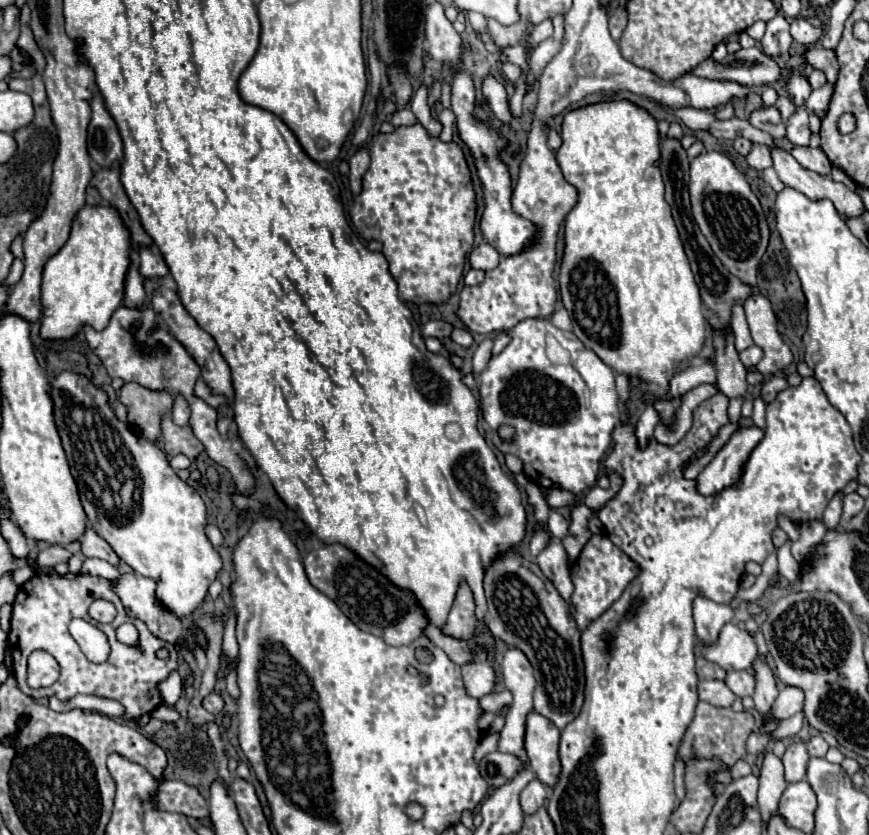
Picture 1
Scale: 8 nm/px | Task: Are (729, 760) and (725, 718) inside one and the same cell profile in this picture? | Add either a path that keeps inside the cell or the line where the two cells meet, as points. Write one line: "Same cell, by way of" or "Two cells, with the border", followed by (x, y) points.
Same cell, by way of (728, 739)

